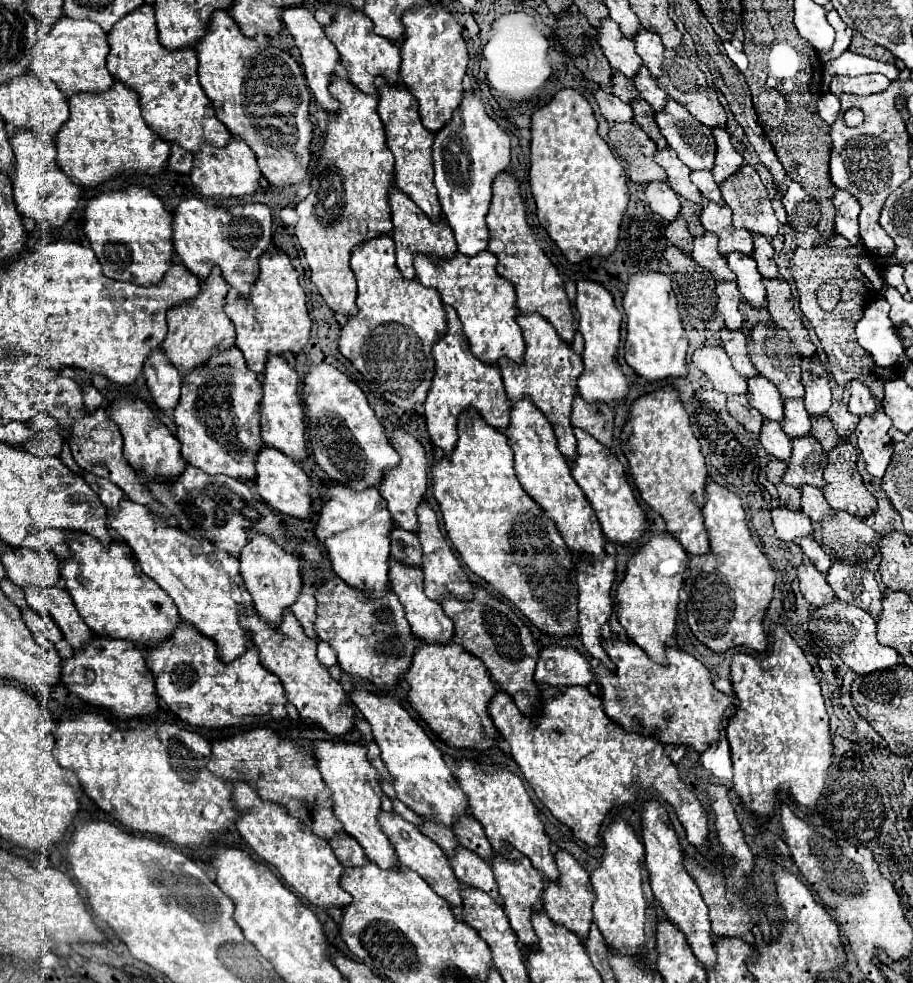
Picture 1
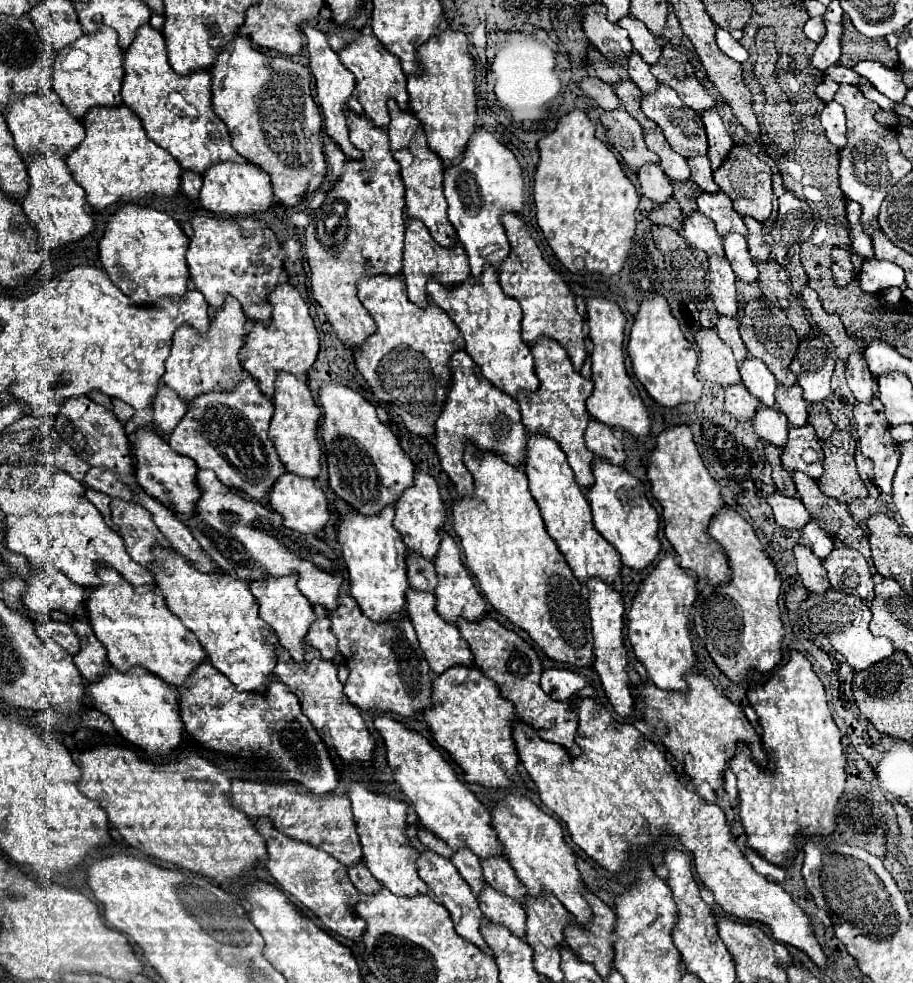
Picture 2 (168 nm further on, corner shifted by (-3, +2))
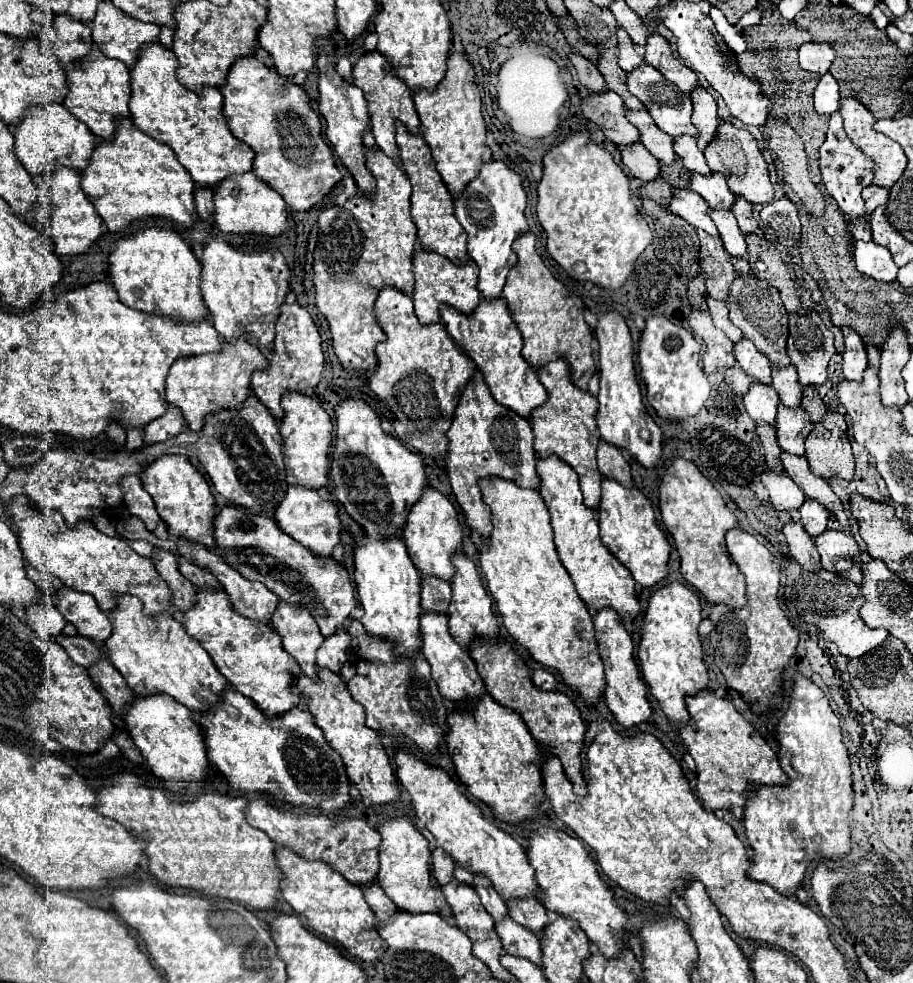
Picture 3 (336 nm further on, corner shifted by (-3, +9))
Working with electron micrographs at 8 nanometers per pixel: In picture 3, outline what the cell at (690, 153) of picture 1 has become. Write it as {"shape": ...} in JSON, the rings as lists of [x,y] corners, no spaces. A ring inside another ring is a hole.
{"shape":[[[640,65],[638,69],[634,69],[632,73],[626,75],[626,87],[628,91],[638,97],[644,107],[648,109],[648,113],[652,115],[654,123],[668,135],[672,137],[678,137],[678,135],[698,135],[696,133],[696,127],[692,125],[690,121],[690,115],[692,115],[692,101],[690,101],[690,95],[682,93],[680,89],[676,89],[672,83],[668,83],[668,79],[664,79],[652,65]]]}

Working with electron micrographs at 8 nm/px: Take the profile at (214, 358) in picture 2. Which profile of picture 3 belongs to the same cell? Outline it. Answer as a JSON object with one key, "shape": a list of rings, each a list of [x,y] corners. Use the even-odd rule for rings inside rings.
{"shape":[[[240,339],[234,345],[224,343],[220,353],[206,353],[198,357],[178,359],[170,367],[166,377],[166,401],[178,407],[186,419],[186,425],[192,431],[204,427],[204,417],[220,409],[240,409],[242,403],[250,397],[250,377],[256,369],[266,369],[268,359],[246,339]]]}

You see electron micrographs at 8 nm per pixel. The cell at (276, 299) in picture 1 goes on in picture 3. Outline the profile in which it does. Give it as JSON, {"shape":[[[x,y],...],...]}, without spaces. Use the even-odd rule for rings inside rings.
{"shape":[[[284,303],[282,315],[276,323],[276,341],[274,351],[270,353],[268,369],[254,371],[252,375],[252,391],[254,395],[270,409],[274,419],[284,417],[284,409],[280,405],[280,399],[288,391],[298,391],[302,395],[314,397],[316,385],[322,379],[324,371],[324,355],[322,355],[322,339],[320,333],[306,309],[302,309],[298,303]]]}

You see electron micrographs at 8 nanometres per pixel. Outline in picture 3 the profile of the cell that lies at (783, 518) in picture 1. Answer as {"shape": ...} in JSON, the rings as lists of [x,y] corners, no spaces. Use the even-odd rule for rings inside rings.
{"shape":[[[762,473],[762,483],[770,491],[770,501],[776,511],[798,509],[804,503],[804,491],[786,473]]]}

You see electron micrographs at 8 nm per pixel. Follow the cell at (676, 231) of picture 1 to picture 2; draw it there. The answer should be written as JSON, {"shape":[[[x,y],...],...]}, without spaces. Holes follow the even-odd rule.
{"shape":[[[670,200],[668,204],[664,204],[664,206],[660,206],[660,208],[654,208],[652,214],[650,214],[650,220],[652,220],[654,224],[670,226],[672,230],[680,232],[680,230],[682,230],[682,220],[684,220],[684,216],[682,216],[680,206],[678,206],[674,200]]]}

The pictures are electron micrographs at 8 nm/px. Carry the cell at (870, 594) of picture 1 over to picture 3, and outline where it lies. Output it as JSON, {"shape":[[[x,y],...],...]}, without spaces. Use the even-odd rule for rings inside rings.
{"shape":[[[826,531],[820,537],[816,537],[814,543],[822,557],[822,567],[826,571],[852,579],[856,585],[862,583],[860,547],[854,541],[854,537],[844,535],[842,531]]]}

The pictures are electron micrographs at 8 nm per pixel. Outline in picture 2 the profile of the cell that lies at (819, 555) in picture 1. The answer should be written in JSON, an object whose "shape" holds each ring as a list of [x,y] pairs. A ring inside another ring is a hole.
{"shape":[[[812,520],[812,522],[808,522],[804,528],[802,528],[802,532],[800,532],[802,536],[802,544],[804,546],[808,546],[820,560],[826,560],[826,556],[830,556],[830,552],[834,550],[834,544],[832,544],[832,540],[828,538],[828,534],[824,532],[824,530],[820,530],[820,526]]]}

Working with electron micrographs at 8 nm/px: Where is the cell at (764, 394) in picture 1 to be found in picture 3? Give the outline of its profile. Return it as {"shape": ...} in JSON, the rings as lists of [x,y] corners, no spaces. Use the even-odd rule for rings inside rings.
{"shape":[[[742,337],[736,345],[734,345],[734,357],[738,361],[738,365],[752,375],[756,381],[770,385],[772,377],[770,377],[770,361],[764,353],[760,353],[754,343],[746,337]]]}

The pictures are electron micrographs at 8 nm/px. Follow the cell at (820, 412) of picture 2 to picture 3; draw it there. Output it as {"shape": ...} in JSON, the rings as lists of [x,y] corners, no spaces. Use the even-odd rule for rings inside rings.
{"shape":[[[804,387],[804,393],[802,393],[802,407],[806,409],[806,413],[810,415],[810,419],[816,423],[824,417],[826,413],[826,407],[816,391],[816,387]]]}

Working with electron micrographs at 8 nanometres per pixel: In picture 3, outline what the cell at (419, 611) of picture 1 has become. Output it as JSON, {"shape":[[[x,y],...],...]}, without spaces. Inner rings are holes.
{"shape":[[[422,613],[420,617],[420,633],[422,633],[422,655],[432,667],[432,677],[440,687],[440,695],[448,701],[462,703],[462,701],[478,701],[486,689],[484,681],[480,679],[476,665],[466,649],[462,649],[448,631],[448,617],[436,613]]]}

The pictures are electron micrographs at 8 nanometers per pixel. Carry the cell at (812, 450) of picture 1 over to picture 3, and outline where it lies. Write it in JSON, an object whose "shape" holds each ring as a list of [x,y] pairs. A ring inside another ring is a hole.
{"shape":[[[782,403],[778,405],[776,437],[778,437],[778,445],[784,451],[794,455],[804,455],[804,441],[812,431],[812,427],[814,425],[802,407],[788,409]]]}

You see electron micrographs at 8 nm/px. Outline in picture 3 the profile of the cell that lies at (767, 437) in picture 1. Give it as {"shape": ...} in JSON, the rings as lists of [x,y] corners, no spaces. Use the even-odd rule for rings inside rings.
{"shape":[[[754,381],[752,389],[748,389],[748,393],[744,395],[744,407],[748,411],[748,415],[756,421],[756,423],[776,423],[776,413],[778,413],[778,393],[774,391],[772,385],[764,385]]]}

